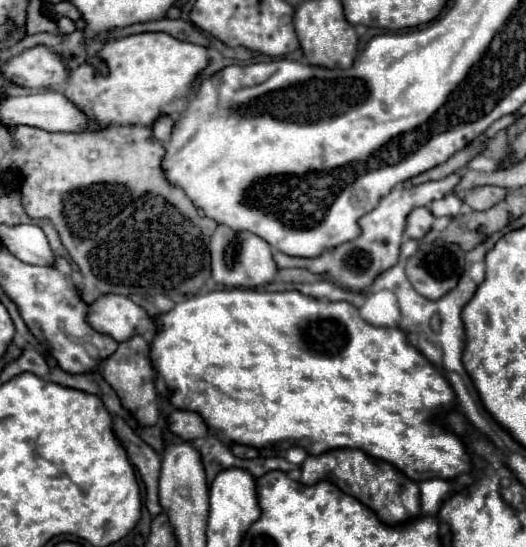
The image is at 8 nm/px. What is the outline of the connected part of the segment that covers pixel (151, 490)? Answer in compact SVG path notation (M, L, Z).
M114 415L112 431L114 431L116 439L122 443L122 447L126 449L132 465L138 469L138 473L146 485L146 509L150 511L152 517L160 515L162 507L158 503L158 477L160 477L162 457L148 443L144 443L122 417Z

